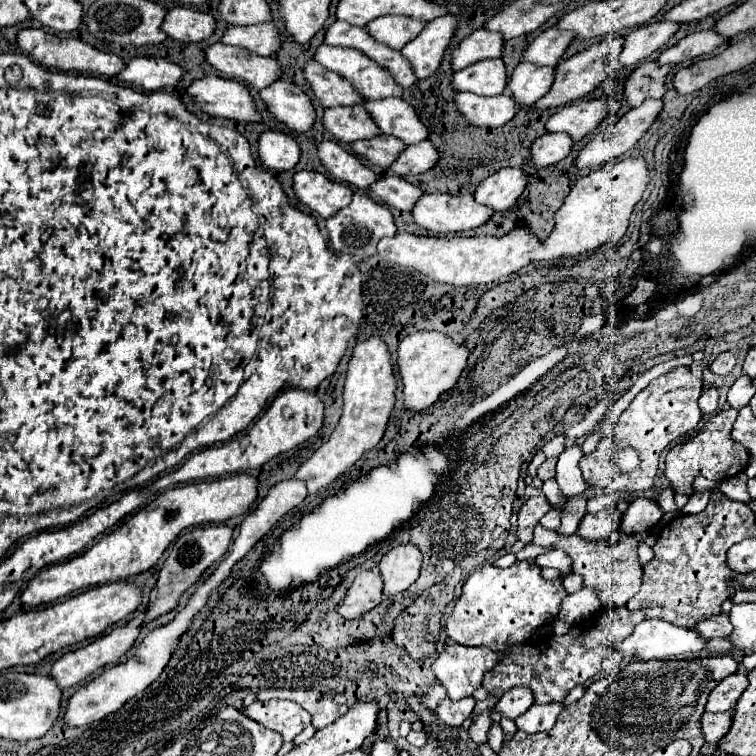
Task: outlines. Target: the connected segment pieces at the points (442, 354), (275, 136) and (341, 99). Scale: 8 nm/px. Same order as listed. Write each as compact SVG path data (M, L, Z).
M415 332L405 336L397 348L397 366L403 382L403 406L409 410L423 410L431 406L443 392L451 390L467 366L469 350L463 344L453 344L453 340L441 332Z
M267 130L259 136L259 162L271 172L291 170L299 162L299 146L291 136Z
M309 60L303 68L303 76L307 84L311 86L311 92L323 106L349 106L349 104L363 104L363 100L353 92L353 86L317 64L315 60Z

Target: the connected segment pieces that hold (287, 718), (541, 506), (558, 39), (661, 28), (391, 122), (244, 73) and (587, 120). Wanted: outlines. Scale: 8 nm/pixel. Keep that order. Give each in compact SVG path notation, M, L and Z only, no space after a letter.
M267 700L253 702L245 714L269 730L283 736L283 742L291 742L299 732L311 724L309 712L305 712L297 702L291 700Z
M531 496L519 510L519 528L517 528L517 538L521 542L531 542L533 538L533 528L535 524L541 520L543 514L547 514L551 510L549 502L545 500L545 496Z
M549 28L545 32L541 32L523 52L521 62L531 62L531 64L539 64L539 66L557 66L563 52L567 50L569 42L573 38L569 36L569 32L561 32L557 28Z
M651 22L645 26L639 26L623 36L623 50L619 56L621 66L633 66L643 60L647 60L653 52L663 48L667 40L677 32L679 24L675 22Z
M383 98L365 102L363 108L369 112L369 116L383 134L393 134L405 144L417 144L427 138L425 126L419 122L415 110L405 104L403 98Z
M215 42L207 46L205 60L225 78L247 82L251 88L265 88L279 80L279 64L273 58L259 58L245 48Z
M597 98L597 100L581 100L571 106L563 106L557 110L547 122L547 132L567 132L575 142L587 136L591 130L597 128L597 124L611 112L619 110L619 102L613 98Z

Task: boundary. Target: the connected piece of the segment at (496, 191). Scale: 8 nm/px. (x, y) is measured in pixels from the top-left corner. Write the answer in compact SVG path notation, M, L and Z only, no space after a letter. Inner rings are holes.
M501 168L475 188L475 202L495 212L509 210L525 188L525 172L521 168Z

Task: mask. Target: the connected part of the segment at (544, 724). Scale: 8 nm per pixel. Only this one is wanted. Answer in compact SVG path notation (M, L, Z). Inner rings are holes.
M549 702L549 704L533 704L525 714L521 714L515 724L519 730L535 734L543 730L551 730L555 726L557 716L563 712L563 702Z

